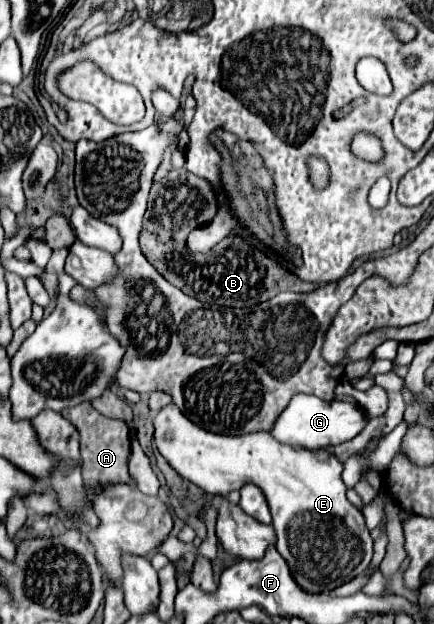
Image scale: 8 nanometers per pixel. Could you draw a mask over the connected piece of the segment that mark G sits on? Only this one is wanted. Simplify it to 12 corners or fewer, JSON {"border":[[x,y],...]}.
{"border":[[295,395],[271,435],[309,449],[339,445],[367,425],[355,401]]}

